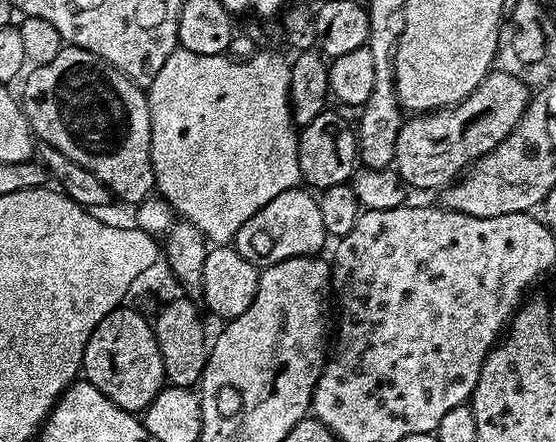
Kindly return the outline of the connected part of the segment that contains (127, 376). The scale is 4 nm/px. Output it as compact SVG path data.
M121 304L111 310L102 324L90 332L90 340L86 340L82 378L94 384L94 388L118 404L118 408L142 412L152 403L154 396L164 389L166 379L162 352L158 352L158 340L152 331L152 322L128 306L132 307Z

